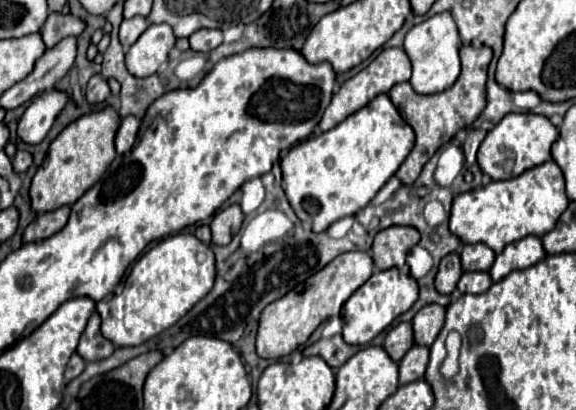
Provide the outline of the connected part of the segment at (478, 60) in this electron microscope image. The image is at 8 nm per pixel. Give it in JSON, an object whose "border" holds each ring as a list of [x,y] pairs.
{"border":[[[463,45],[461,47],[461,75],[449,89],[441,93],[433,93],[433,95],[419,95],[413,91],[411,83],[397,83],[389,91],[393,105],[399,109],[401,117],[413,127],[415,137],[417,137],[413,151],[395,173],[401,179],[401,183],[405,185],[413,183],[419,177],[423,165],[435,155],[435,151],[443,147],[447,141],[451,141],[459,129],[469,127],[485,109],[485,83],[487,83],[487,67],[491,63],[491,57],[493,57],[491,47],[483,45],[475,49],[473,45]]]}

